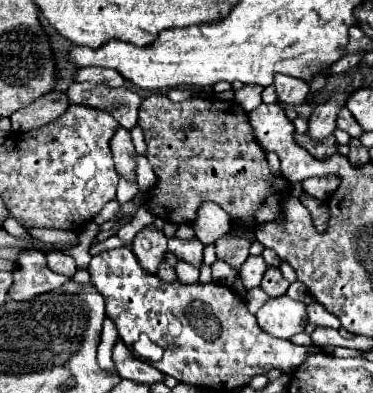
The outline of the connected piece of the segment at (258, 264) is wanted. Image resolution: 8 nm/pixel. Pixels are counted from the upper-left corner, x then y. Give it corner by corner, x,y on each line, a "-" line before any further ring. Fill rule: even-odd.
250,255
246,259
246,263
242,265
242,269
240,269
240,279
242,279
244,289
250,291
250,289
258,287
260,281
262,281
262,275
266,273
266,269
268,269
268,265
264,263
262,255
258,255
258,257
252,257

